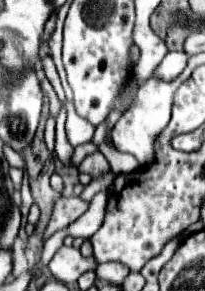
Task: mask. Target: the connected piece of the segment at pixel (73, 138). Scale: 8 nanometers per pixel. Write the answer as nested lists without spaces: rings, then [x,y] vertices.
[[[66,103],[66,109],[68,109],[68,119],[66,119],[66,137],[68,137],[68,143],[72,143],[72,147],[88,143],[92,139],[92,135],[94,135],[94,127],[88,125],[86,119],[80,119],[76,115],[72,103]]]

